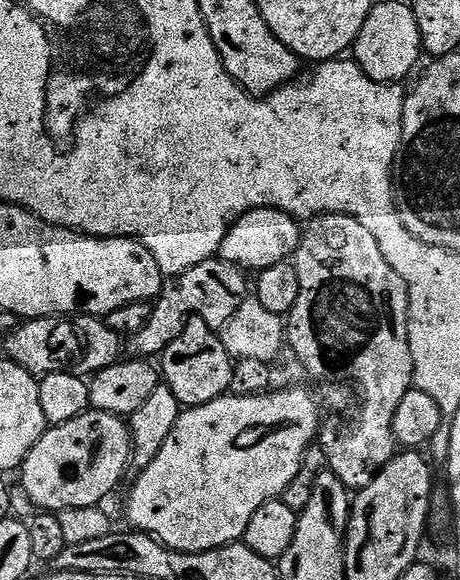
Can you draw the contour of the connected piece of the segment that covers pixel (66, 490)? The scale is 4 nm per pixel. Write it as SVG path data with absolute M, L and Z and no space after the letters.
M88 411L77 419L69 419L69 423L48 428L23 461L23 489L36 510L56 515L81 507L102 506L103 500L122 483L132 461L128 422L112 413Z

